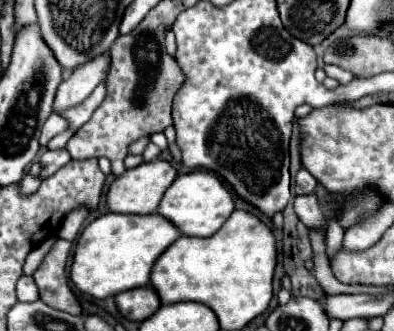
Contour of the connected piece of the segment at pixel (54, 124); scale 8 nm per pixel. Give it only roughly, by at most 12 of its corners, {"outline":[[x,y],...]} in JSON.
{"outline":[[53,113],[41,131],[41,147],[67,129],[63,117]]}

